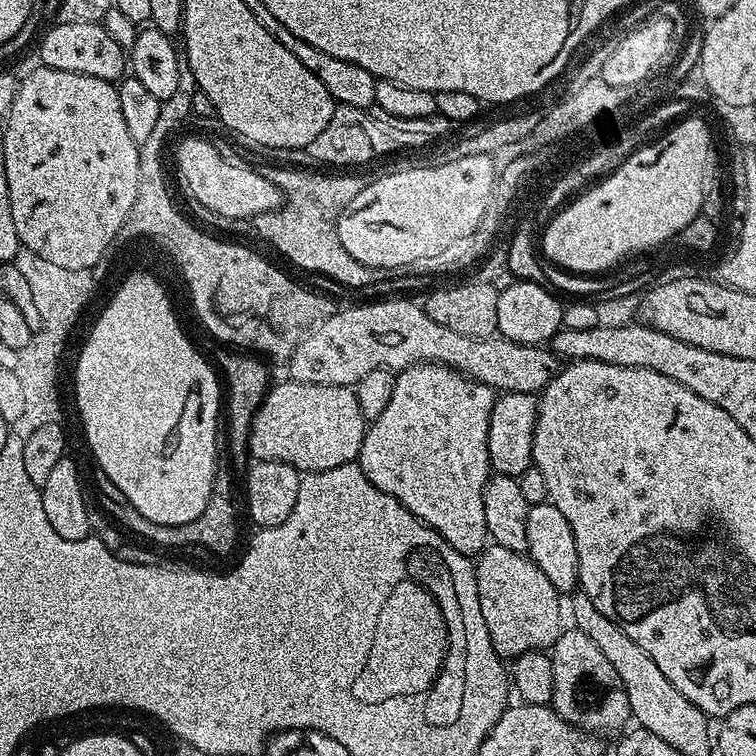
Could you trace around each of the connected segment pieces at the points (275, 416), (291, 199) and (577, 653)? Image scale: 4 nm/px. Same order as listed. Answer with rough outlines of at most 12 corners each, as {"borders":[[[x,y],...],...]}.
{"borders":[[[273,383],[251,455],[301,474],[359,457],[366,421],[348,386]],[[267,169],[286,199],[255,217],[286,259],[348,288],[394,276],[342,246],[364,180]],[[575,626],[550,649],[551,707],[592,734],[632,716],[618,670]]]}

